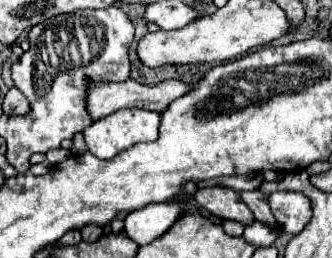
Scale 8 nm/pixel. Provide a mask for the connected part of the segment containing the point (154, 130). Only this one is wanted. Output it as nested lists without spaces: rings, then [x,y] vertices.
[[[119,110],[95,120],[83,130],[93,156],[109,160],[137,142],[153,142],[159,134],[161,116],[151,110]]]

